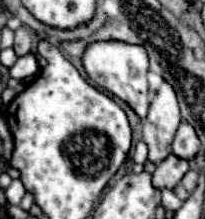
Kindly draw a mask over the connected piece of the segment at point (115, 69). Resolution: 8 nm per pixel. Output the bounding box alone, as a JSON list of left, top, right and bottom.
[83,40,149,118]

